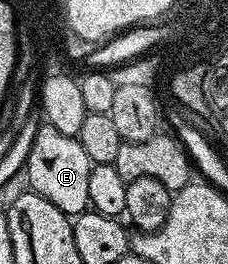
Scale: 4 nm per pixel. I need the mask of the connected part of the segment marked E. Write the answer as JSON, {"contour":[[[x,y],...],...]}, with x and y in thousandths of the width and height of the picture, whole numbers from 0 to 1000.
{"contour":[[[180,470],[149,515],[114,625],[114,663],[136,731],[184,742],[237,773],[272,807],[303,818],[368,807],[390,792],[390,686],[408,617],[360,564],[346,519],[254,500],[254,485]]]}

